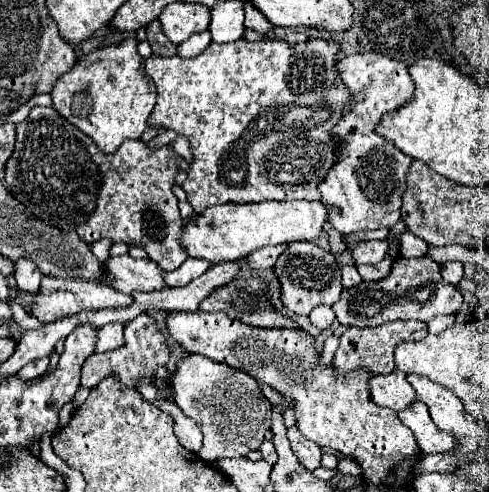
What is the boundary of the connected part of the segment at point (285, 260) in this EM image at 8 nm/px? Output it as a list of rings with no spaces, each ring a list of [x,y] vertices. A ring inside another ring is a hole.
[[[305,241],[289,245],[289,249],[275,263],[275,273],[281,281],[281,295],[285,307],[299,315],[309,315],[311,309],[317,305],[333,305],[343,289],[341,271],[335,257],[329,251]]]

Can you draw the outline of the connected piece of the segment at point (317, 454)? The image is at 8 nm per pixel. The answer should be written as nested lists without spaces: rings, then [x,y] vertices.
[[[289,427],[287,437],[289,437],[289,441],[291,441],[291,447],[293,447],[293,453],[297,455],[297,459],[299,459],[309,471],[315,471],[315,469],[321,465],[321,447],[315,445],[313,441],[305,439],[297,427]]]

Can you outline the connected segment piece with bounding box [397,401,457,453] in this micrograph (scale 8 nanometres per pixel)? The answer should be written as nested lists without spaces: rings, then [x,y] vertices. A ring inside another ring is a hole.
[[[415,401],[397,415],[403,421],[403,425],[413,431],[421,453],[449,453],[455,449],[457,439],[451,433],[445,433],[437,429],[437,425],[433,425],[429,411],[425,409],[425,403]]]

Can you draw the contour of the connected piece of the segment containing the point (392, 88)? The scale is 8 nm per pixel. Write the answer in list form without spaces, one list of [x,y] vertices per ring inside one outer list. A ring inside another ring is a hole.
[[[377,53],[343,57],[335,69],[351,93],[351,103],[343,109],[341,123],[333,127],[333,137],[339,143],[337,161],[319,185],[321,201],[329,209],[329,223],[339,233],[393,227],[401,217],[401,199],[407,189],[407,171],[413,159],[405,157],[395,145],[389,145],[375,129],[385,113],[395,111],[413,97],[413,81],[407,65]]]

